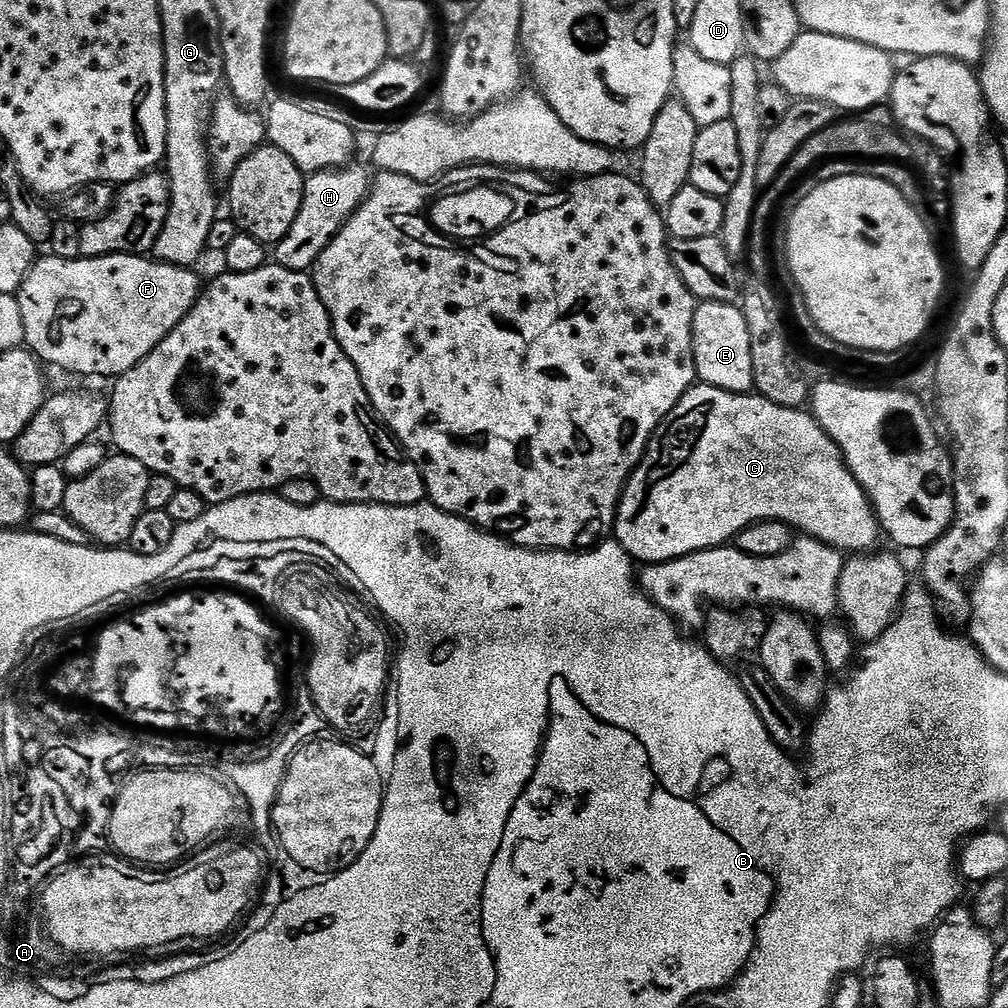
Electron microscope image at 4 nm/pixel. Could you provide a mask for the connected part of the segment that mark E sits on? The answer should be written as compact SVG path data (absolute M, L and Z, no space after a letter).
M705 300L696 309L694 326L696 342L696 374L703 383L727 392L751 393L756 386L756 367L752 353L752 330L744 317L743 307L727 300Z

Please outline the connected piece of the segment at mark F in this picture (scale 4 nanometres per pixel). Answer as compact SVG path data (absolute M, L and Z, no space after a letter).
M59 254L41 255L18 293L24 318L24 337L30 350L45 365L53 364L56 368L81 372L84 376L119 378L148 357L196 305L202 283L194 273L192 268L165 264L144 254L94 256L78 260L67 260Z

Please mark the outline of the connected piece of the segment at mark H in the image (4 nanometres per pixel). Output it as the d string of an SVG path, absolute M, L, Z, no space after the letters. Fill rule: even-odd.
M357 162L342 168L325 168L313 172L304 181L304 202L298 212L294 226L275 245L274 260L284 268L295 272L308 272L316 260L330 246L330 242L343 229L347 222L363 204L370 191L370 175Z

